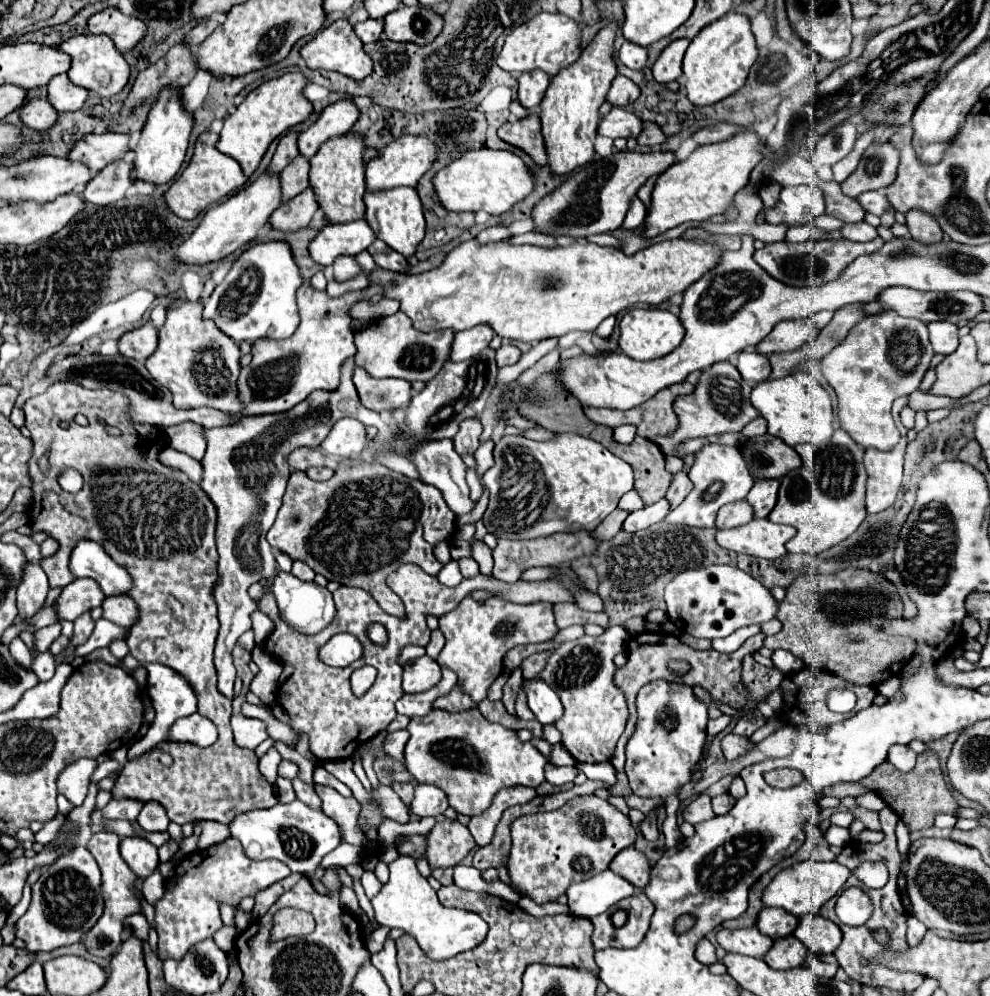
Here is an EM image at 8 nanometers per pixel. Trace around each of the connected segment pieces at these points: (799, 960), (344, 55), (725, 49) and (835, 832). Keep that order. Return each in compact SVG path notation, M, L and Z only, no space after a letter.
M786 936L774 942L774 946L764 956L764 962L774 970L788 970L788 968L802 966L806 956L808 956L806 946L798 938Z
M336 20L332 26L320 30L310 42L306 42L300 48L300 56L304 58L304 62L310 70L336 70L336 72L342 72L356 80L362 80L372 72L372 60L364 52L364 46L358 40L358 36L354 34L352 24L348 20Z
M728 12L720 20L704 26L692 38L684 56L684 86L690 102L696 106L706 106L734 94L744 86L750 66L756 62L756 58L758 46L750 28L750 18L746 14Z
M830 826L824 834L824 838L828 840L828 844L836 844L836 846L844 846L850 840L848 828L840 828L840 826Z

